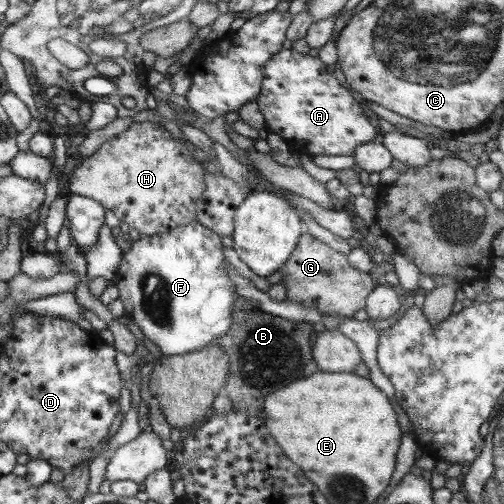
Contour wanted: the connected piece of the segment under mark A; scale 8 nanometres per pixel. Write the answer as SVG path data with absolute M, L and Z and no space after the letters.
M292 48L279 50L264 64L260 94L254 100L263 116L265 129L281 137L291 150L311 156L353 156L359 145L373 141L375 128L367 122L359 104L339 86L331 73L327 74L321 59L297 53Z

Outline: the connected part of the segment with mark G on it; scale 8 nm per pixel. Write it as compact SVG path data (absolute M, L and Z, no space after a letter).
M306 231L300 234L295 247L288 261L276 270L281 275L280 283L285 289L286 300L340 318L352 318L356 310L363 308L368 294L377 286L369 273L353 268L347 256L338 254L328 244L319 242Z

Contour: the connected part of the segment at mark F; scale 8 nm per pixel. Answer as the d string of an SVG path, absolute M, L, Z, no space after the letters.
M190 222L183 226L177 226L177 228L170 230L168 233L159 233L151 236L140 235L138 240L130 241L129 251L122 254L119 268L116 271L115 278L117 279L114 281L114 284L118 290L118 299L122 302L124 308L124 315L128 316L139 327L143 336L147 337L159 348L161 354L169 356L192 353L194 350L214 342L215 338L225 334L231 328L231 306L233 306L233 302L239 296L236 294L235 286L232 285L232 279L228 278L228 274L224 273L226 262L222 255L222 248L220 235L215 234L199 222Z

